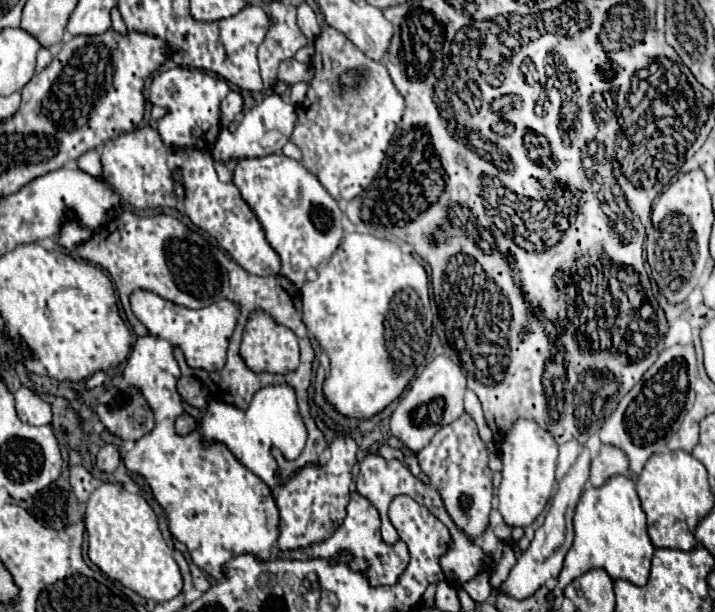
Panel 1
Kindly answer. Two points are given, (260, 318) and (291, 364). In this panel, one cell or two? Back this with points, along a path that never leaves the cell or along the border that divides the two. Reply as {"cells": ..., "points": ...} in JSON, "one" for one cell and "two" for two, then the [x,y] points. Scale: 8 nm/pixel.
{"cells":"one","points":[[273,339]]}

